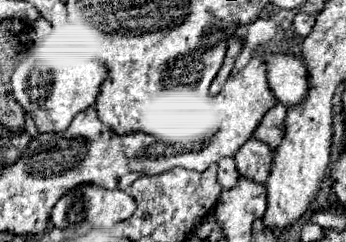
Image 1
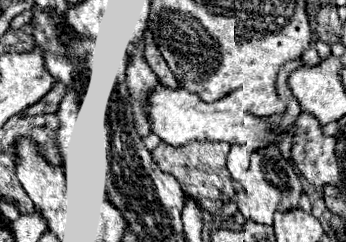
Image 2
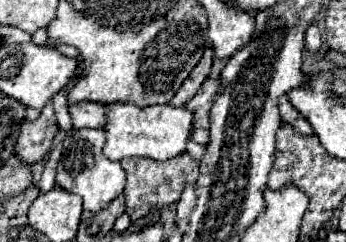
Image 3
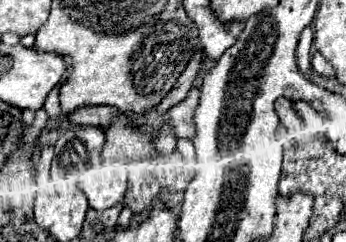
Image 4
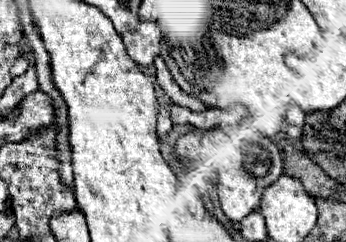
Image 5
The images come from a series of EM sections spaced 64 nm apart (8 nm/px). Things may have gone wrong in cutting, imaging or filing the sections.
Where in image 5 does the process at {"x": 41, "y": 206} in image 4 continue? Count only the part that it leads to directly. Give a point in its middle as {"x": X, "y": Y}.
{"x": 289, "y": 214}

